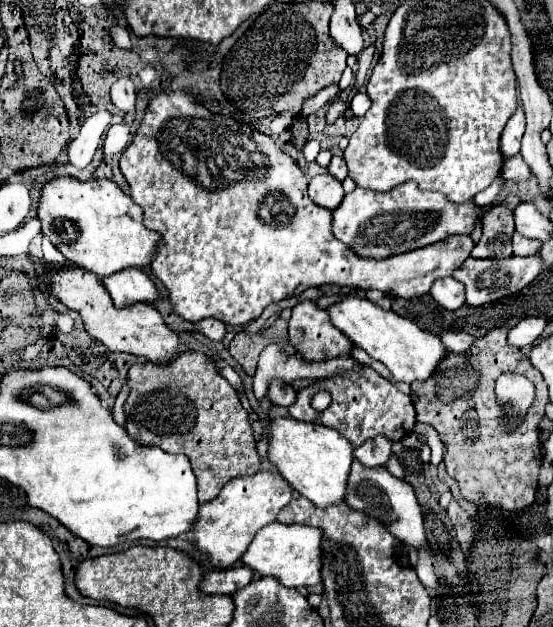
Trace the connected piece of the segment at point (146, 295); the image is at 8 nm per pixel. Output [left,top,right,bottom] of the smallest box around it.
[101,268,159,308]

